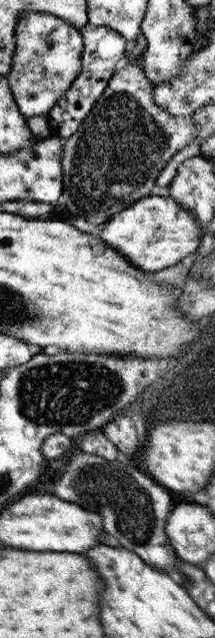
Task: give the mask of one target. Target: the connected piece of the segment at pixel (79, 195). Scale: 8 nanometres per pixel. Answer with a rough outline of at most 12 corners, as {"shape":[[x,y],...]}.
{"shape":[[121,63],[65,140],[59,218],[103,224],[195,135]]}

